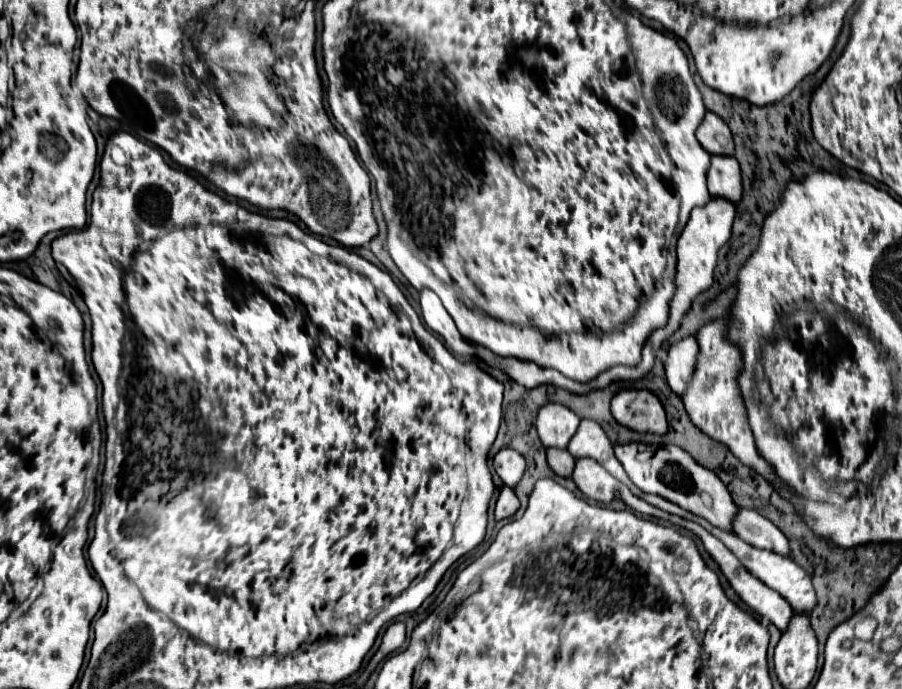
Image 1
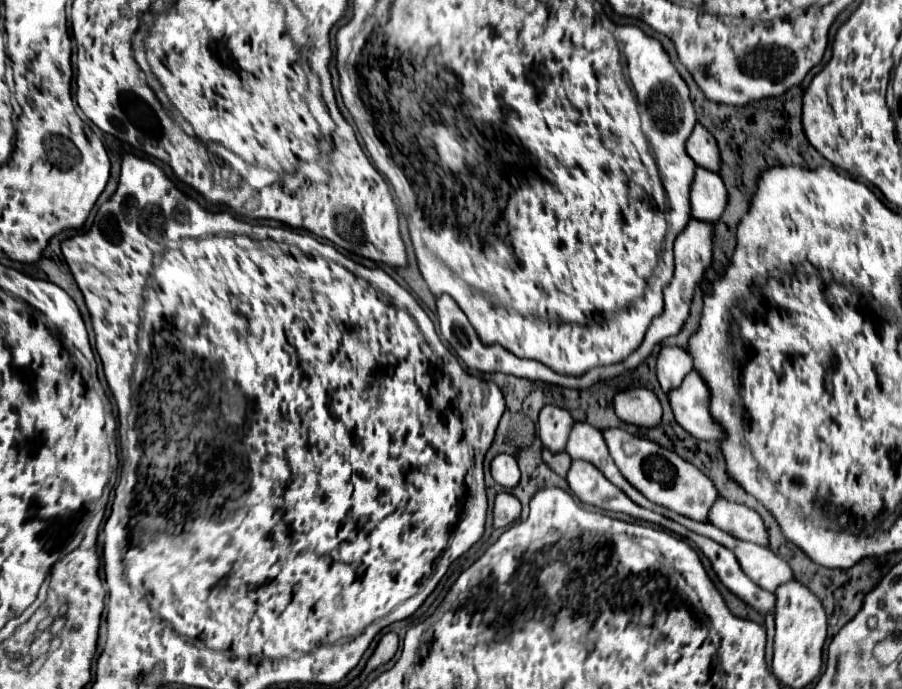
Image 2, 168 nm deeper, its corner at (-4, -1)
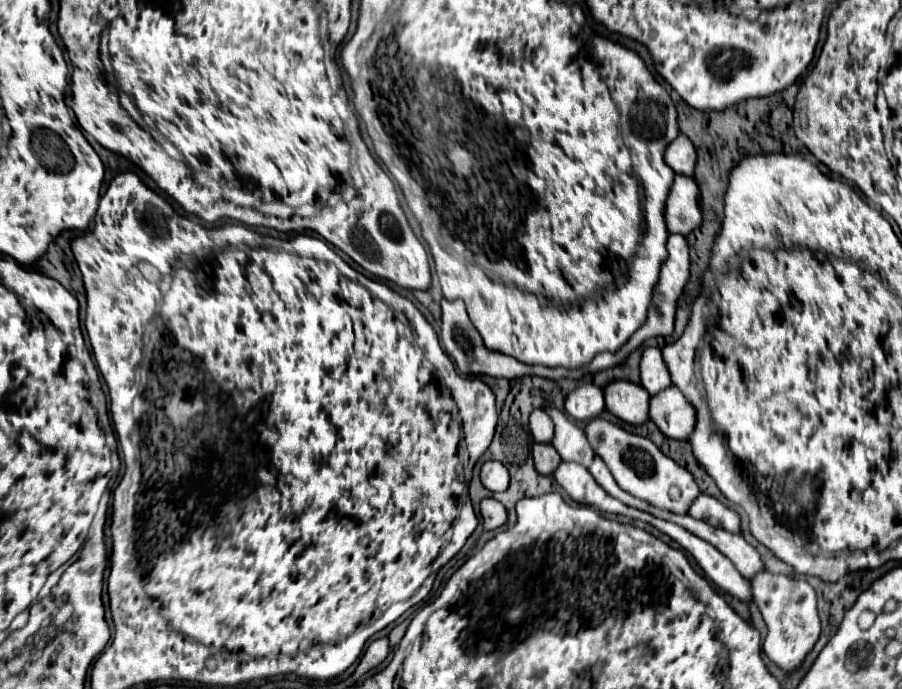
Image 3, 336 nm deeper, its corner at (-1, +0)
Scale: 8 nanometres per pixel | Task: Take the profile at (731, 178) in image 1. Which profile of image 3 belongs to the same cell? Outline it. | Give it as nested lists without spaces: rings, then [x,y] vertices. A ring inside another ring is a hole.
[[[676,175],[668,201],[666,201],[666,223],[668,223],[668,231],[670,233],[680,233],[680,235],[688,235],[690,231],[694,231],[696,227],[700,227],[702,223],[702,211],[698,211],[700,203],[698,203],[698,187],[694,187],[694,179],[686,177],[686,175]]]

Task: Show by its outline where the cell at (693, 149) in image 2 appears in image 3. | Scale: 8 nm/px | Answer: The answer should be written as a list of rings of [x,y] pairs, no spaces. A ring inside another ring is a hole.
[[[680,133],[672,145],[666,149],[666,163],[674,169],[674,173],[682,175],[694,175],[694,145],[692,141]]]

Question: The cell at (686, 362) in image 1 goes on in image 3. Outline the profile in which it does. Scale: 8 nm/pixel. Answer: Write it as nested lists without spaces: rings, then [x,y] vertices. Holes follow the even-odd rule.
[[[648,347],[644,351],[640,363],[640,377],[642,377],[642,387],[650,395],[656,395],[658,391],[672,385],[670,375],[666,373],[666,361],[662,359],[662,351],[658,347]]]

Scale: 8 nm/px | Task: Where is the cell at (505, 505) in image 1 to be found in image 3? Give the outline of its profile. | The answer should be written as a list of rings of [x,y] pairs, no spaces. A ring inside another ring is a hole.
[[[492,497],[482,499],[482,503],[480,503],[480,513],[482,513],[482,517],[484,517],[484,529],[488,529],[488,531],[502,527],[502,525],[506,523],[506,519],[508,519],[506,507],[502,507],[502,503],[498,503],[498,501],[492,499]]]

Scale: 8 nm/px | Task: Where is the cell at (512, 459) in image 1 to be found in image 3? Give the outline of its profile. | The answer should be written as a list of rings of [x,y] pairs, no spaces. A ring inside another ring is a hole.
[[[486,461],[482,465],[482,485],[490,491],[506,491],[506,487],[510,485],[510,473],[506,469],[504,463],[500,461]]]

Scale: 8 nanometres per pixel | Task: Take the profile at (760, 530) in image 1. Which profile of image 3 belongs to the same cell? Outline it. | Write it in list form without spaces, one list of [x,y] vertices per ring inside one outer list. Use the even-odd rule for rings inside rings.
[[[700,495],[688,511],[694,519],[702,519],[708,521],[710,525],[722,527],[730,533],[740,533],[740,515],[732,509],[728,509],[726,505],[722,505],[718,499],[710,497],[710,495]]]

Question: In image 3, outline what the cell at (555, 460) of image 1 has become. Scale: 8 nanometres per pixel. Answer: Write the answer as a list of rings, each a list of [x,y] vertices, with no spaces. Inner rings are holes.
[[[534,443],[532,457],[534,457],[536,471],[542,475],[552,475],[558,469],[558,463],[562,463],[558,451],[554,451],[554,447],[550,443],[546,443],[546,445]]]

